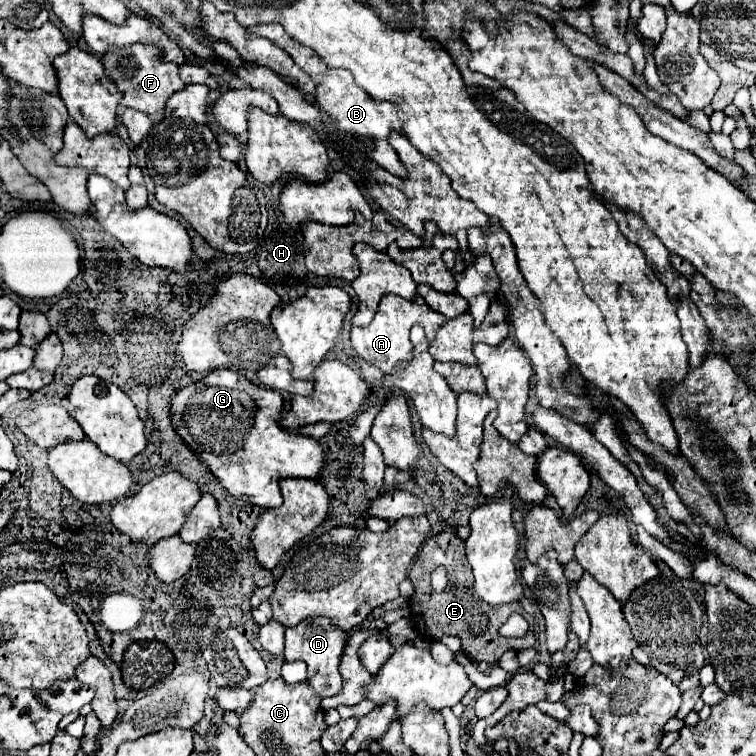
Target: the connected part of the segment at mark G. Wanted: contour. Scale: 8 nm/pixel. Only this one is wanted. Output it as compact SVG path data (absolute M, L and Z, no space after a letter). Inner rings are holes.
M218 369L208 377L204 377L202 381L188 385L180 393L176 393L174 401L170 403L170 417L174 431L184 439L184 443L192 451L200 455L200 459L210 467L214 477L222 483L222 487L236 499L258 505L262 509L274 509L282 505L280 495L282 479L288 477L318 479L320 469L326 465L326 453L314 437L290 433L284 427L280 427L282 411L284 411L284 399L278 391L258 387L244 375L230 369Z

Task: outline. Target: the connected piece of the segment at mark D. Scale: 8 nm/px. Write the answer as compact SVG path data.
M312 617L312 619L298 623L292 629L286 629L284 657L302 659L308 665L308 681L310 681L312 689L320 697L330 697L342 689L342 677L340 677L338 665L340 665L340 659L342 659L342 653L344 653L344 647L346 647L346 641L350 635L352 635L352 631L350 633L342 631L328 617Z

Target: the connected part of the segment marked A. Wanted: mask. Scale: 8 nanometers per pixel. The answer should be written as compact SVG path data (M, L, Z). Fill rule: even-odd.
M386 295L378 305L378 311L376 311L372 323L368 327L352 327L350 339L352 339L354 351L366 363L376 365L384 373L394 373L398 363L408 363L412 359L412 343L410 343L412 325L422 325L428 341L434 341L434 337L436 337L438 329L444 325L444 321L446 321L446 317L434 313L418 295L412 301L406 301L406 299L394 297L394 295Z

